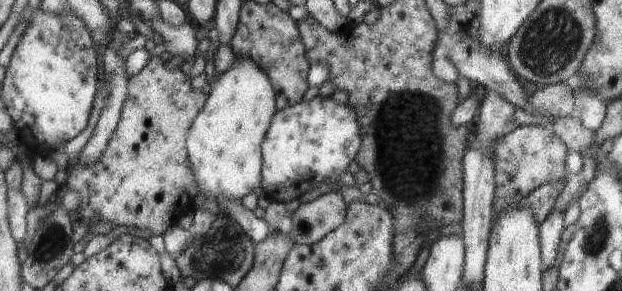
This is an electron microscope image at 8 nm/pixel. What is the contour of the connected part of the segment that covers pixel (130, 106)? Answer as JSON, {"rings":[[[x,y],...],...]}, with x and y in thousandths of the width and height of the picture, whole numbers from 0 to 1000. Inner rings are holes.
{"rings":[[[246,192],[227,247],[207,271],[198,388],[164,536],[140,567],[124,543],[108,588],[109,643],[127,656],[132,687],[127,759],[145,763],[145,784],[156,763],[175,763],[185,780],[220,780],[240,797],[243,814],[246,804],[260,808],[270,780],[283,773],[294,739],[312,725],[310,691],[318,663],[318,636],[305,577],[299,478],[310,412],[334,337],[338,275],[323,309],[312,309],[302,254],[293,241],[272,244],[265,206],[267,196]],[[153,732],[161,735],[161,753],[150,766],[141,753],[153,746]]]}

